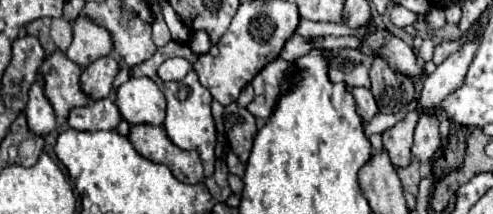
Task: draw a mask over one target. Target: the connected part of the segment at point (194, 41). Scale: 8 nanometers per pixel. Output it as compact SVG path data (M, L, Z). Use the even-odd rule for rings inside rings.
M205 32L193 34L191 40L189 40L189 48L191 48L195 54L205 54L205 52L209 52L209 48L211 48L209 36L207 36Z

